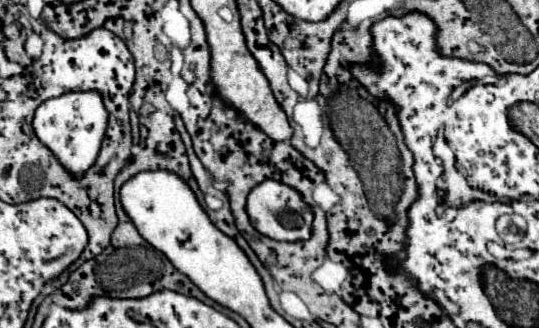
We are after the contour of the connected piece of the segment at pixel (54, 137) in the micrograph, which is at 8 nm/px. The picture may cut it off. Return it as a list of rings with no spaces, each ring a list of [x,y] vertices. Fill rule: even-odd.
[[[65,92],[57,98],[45,100],[35,110],[33,132],[55,154],[55,158],[73,178],[83,178],[85,170],[89,170],[97,160],[107,130],[107,116],[109,114],[103,106],[99,92]]]

